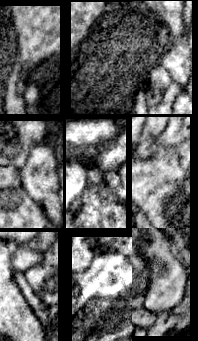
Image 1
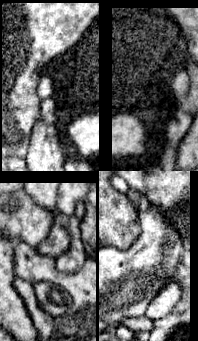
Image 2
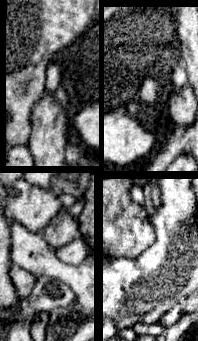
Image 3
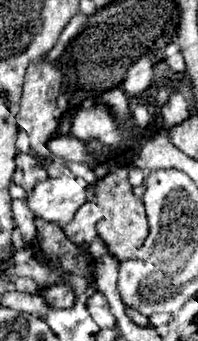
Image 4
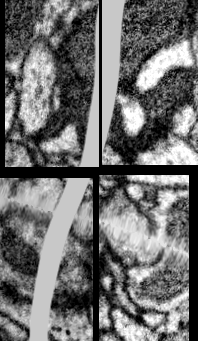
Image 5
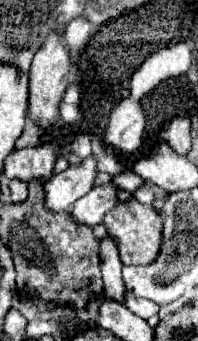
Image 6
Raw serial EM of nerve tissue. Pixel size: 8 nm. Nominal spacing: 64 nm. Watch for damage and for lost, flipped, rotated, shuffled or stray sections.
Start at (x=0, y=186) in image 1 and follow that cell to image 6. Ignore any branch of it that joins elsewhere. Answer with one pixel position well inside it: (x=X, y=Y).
(x=28, y=163)

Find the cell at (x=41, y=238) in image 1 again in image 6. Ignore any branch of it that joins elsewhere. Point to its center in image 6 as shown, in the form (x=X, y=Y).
(x=88, y=212)

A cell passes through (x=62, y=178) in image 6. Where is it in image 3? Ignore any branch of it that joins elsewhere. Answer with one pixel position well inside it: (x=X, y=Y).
(x=28, y=204)

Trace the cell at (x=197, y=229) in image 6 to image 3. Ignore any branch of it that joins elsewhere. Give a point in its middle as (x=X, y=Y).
(x=120, y=292)

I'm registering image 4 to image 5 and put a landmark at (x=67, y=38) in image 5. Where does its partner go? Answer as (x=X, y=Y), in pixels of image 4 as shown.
(x=76, y=40)

